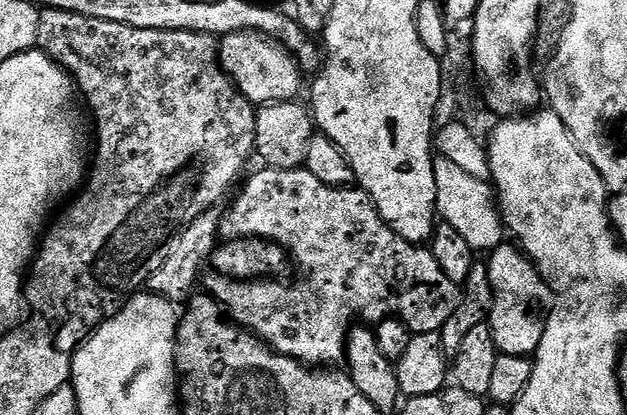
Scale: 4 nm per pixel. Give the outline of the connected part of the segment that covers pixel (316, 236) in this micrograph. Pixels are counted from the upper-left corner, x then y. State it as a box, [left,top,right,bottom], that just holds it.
[202,169,458,365]

